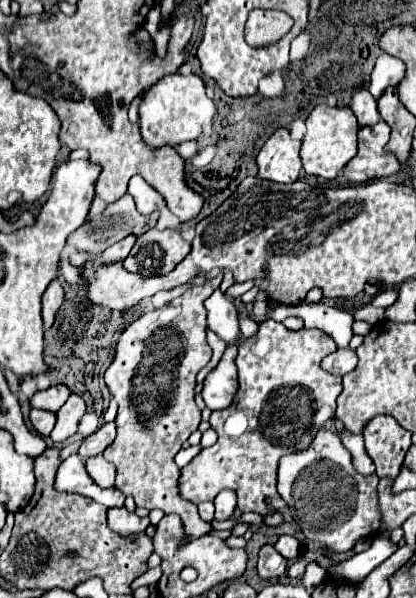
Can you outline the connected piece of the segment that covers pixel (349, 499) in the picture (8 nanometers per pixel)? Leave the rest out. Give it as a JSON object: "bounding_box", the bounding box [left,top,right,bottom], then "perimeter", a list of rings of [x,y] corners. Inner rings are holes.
{"bounding_box":[277,428,381,554],"perimeter":[[[321,428],[317,432],[315,440],[311,442],[307,450],[281,456],[279,474],[277,474],[277,490],[279,490],[279,496],[287,502],[287,508],[291,516],[295,518],[295,522],[301,524],[301,532],[305,534],[305,538],[325,546],[329,554],[349,552],[361,536],[375,536],[379,528],[381,514],[377,508],[377,476],[357,474],[351,464],[351,454],[341,444],[341,438],[327,428]]]}

